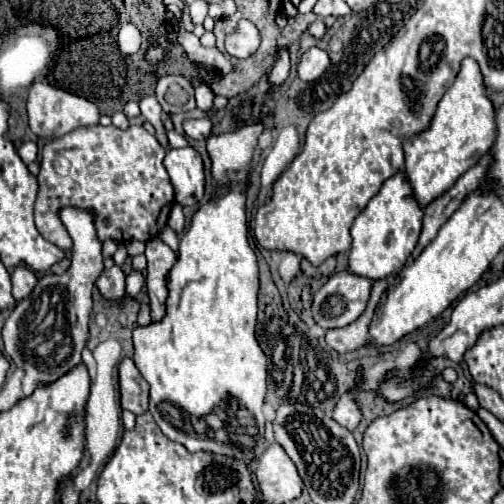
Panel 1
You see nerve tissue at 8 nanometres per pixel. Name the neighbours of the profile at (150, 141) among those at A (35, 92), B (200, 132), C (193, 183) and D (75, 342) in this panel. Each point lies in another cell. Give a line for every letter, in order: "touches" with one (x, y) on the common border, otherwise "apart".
A: touches (72, 130)
B: apart
C: touches (168, 175)
D: touches (65, 227)

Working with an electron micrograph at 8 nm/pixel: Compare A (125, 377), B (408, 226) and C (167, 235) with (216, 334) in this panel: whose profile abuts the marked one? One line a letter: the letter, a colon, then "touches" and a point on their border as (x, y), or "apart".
A: touches (144, 379)
B: apart
C: touches (178, 245)

